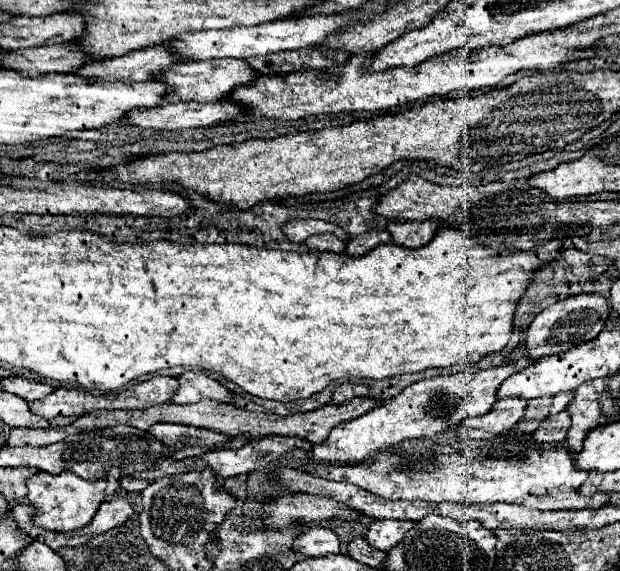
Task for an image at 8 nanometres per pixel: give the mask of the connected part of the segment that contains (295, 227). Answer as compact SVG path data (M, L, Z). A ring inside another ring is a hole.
M293 220L283 230L285 230L285 236L297 244L301 244L309 236L317 236L317 234L335 234L343 242L351 240L351 236L341 226L337 226L333 222L323 222L323 220Z

